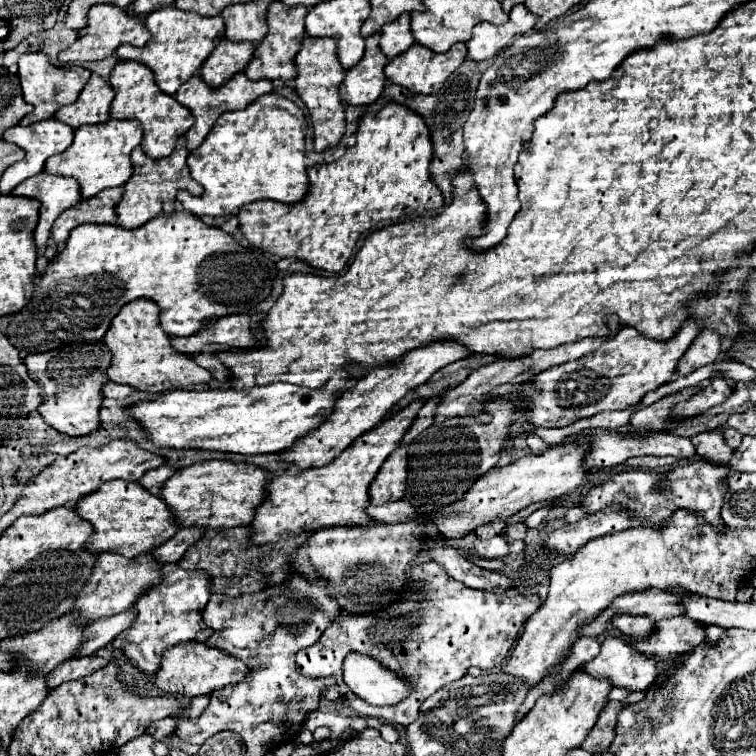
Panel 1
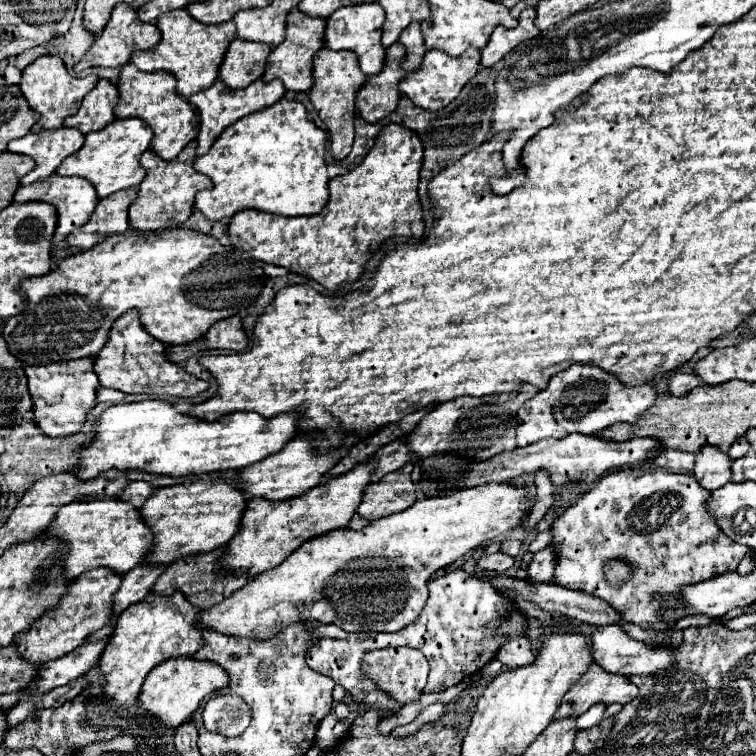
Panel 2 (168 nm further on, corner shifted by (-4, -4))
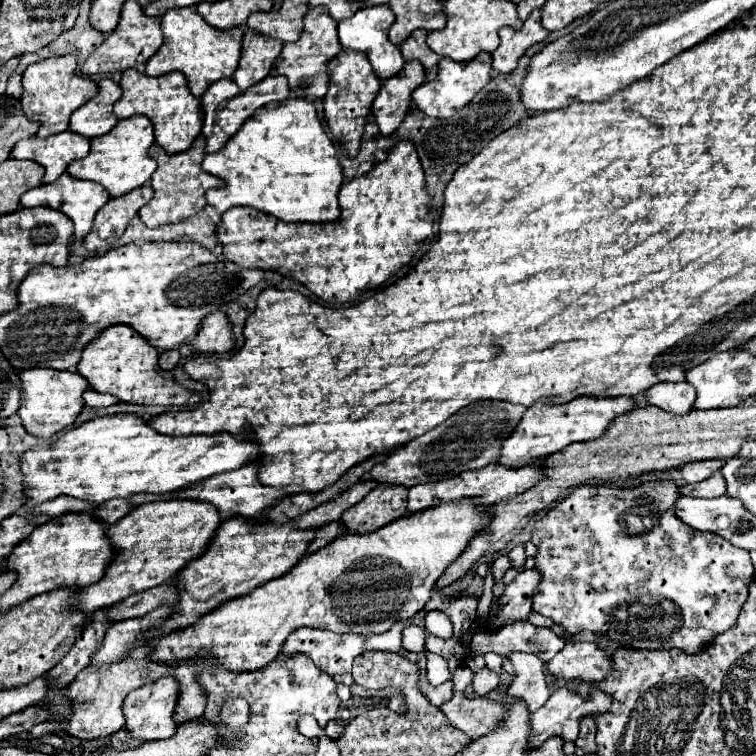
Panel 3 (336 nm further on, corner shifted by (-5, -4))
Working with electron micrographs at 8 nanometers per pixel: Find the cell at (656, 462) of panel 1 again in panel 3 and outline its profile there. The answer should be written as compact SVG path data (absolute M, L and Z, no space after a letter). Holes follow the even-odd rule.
M701 460L695 464L683 464L683 468L675 468L675 472L685 482L693 484L693 482L701 482L701 480L709 478L721 466L723 466L723 460Z

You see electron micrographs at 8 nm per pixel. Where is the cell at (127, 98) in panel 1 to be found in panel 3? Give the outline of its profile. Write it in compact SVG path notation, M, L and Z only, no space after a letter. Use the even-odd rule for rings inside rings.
M125 70L121 78L121 90L123 90L123 96L115 102L115 108L113 108L117 118L143 114L151 120L155 128L155 142L167 154L189 150L189 146L201 132L203 112L201 112L201 100L189 92L185 76L181 72L167 72L163 76L151 78L137 70Z

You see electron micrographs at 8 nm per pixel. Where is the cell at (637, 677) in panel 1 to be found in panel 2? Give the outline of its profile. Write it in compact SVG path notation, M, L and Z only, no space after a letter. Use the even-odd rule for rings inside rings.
M590 664L580 680L564 694L554 720L576 718L594 704L628 704L634 696L638 696L638 688L626 676L610 676L596 664Z

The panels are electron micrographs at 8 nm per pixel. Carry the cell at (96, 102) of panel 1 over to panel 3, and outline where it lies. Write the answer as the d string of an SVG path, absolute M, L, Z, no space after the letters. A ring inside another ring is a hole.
M105 78L99 82L99 92L83 108L77 108L71 116L69 130L85 138L97 138L109 132L119 118L113 114L113 104L119 100L121 88L113 80Z

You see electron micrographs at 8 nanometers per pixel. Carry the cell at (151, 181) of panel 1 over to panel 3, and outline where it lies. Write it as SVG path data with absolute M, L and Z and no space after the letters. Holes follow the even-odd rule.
M199 136L195 140L195 144L191 144L189 150L179 152L179 154L171 154L171 156L167 156L161 146L157 146L157 144L151 146L149 156L157 162L157 172L151 176L151 188L155 194L153 194L153 200L139 210L139 218L143 220L143 224L147 228L159 228L165 224L175 224L179 220L185 220L185 218L197 214L207 204L205 202L205 190L225 186L225 182L221 178L201 170L201 160L205 158L203 146L205 146L203 136Z

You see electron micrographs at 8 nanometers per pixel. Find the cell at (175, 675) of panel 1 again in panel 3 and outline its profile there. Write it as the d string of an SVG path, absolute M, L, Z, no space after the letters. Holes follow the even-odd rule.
M173 676L159 678L159 680L155 680L155 684L145 684L143 688L133 690L123 704L127 730L135 738L143 738L143 740L169 738L177 728L177 724L173 722L177 700L179 700L179 682Z

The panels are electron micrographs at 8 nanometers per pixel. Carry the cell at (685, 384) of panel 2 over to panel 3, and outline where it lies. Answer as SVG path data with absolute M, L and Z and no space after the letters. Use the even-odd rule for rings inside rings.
M687 382L679 384L655 384L655 388L647 390L649 404L655 404L673 414L685 414L693 408L695 388Z

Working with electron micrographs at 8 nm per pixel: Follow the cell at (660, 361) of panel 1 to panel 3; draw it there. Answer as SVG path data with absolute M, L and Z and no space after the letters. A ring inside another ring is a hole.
M577 396L575 400L571 400L567 404L559 404L559 406L537 402L531 408L527 408L521 422L513 430L513 434L503 442L499 462L515 468L519 464L521 466L529 464L537 458L547 458L551 454L563 450L571 442L599 438L615 418L629 414L633 408L635 408L635 400L629 396L617 396L617 398Z

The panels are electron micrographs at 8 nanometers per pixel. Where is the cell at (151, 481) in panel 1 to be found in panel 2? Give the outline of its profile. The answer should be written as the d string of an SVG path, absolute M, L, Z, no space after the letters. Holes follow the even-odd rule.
M130 482L124 492L118 496L118 500L124 500L124 502L130 502L134 508L140 508L148 496L154 492L154 488L146 482Z

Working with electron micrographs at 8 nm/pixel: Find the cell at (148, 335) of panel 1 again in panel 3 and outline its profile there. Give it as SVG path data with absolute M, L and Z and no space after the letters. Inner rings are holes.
M115 324L95 338L85 350L77 364L79 374L87 378L95 392L113 394L121 402L133 404L177 404L191 406L201 400L199 392L189 392L173 380L171 374L159 368L159 352L139 336L129 324Z

